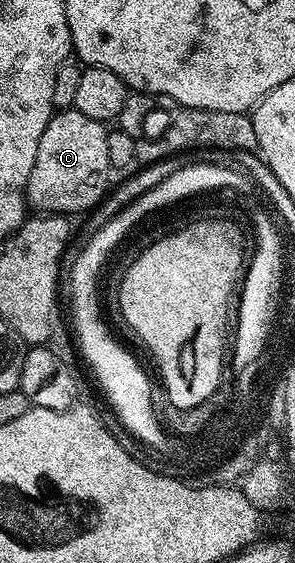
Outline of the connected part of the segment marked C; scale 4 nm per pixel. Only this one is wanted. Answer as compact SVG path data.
M70 107L54 112L47 123L47 131L43 131L43 139L39 139L35 167L31 167L31 179L27 179L25 200L28 208L45 215L74 215L100 205L110 188L108 134L109 129L102 122L87 119L78 109Z

